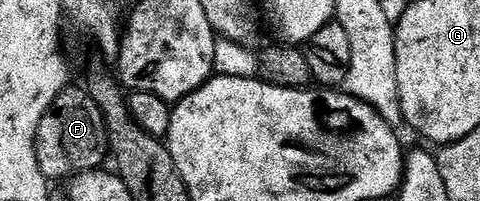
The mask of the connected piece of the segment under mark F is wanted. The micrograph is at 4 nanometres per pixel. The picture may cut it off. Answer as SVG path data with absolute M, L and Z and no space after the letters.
M67 86L44 114L36 134L36 158L47 181L65 181L82 172L101 169L108 157L106 120L85 87Z

